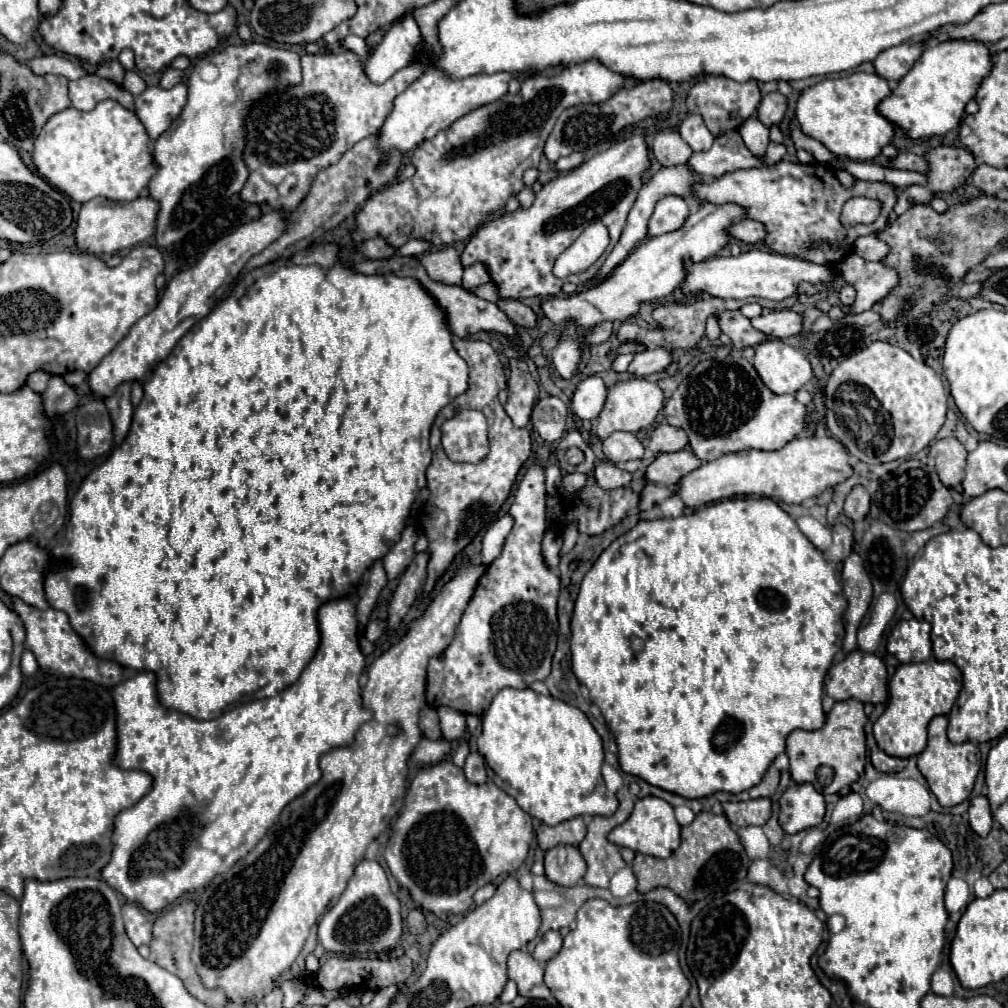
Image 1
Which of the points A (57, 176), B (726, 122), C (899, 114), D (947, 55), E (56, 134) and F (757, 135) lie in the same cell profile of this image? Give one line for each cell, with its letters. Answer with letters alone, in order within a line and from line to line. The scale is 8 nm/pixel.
A E
B
C D
F

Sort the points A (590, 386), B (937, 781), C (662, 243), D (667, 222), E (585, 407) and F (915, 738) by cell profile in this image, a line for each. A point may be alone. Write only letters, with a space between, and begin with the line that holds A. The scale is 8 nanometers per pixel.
A E
B
C
D
F

